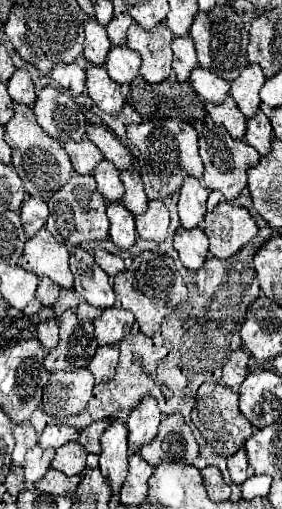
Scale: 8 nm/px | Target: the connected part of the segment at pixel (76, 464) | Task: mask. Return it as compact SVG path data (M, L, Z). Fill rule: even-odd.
M68 442L56 450L56 456L52 460L52 468L60 470L68 476L80 474L86 468L86 450L80 442Z

